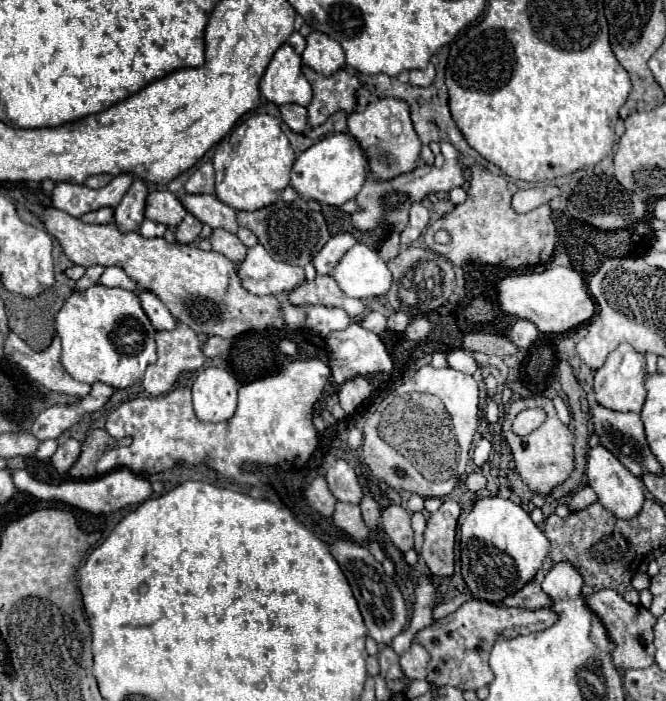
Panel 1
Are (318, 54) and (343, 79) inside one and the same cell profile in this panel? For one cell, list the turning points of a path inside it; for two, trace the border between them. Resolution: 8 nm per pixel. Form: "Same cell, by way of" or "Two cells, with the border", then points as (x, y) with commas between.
Two cells, with the border (303, 65), (307, 65), (325, 76), (333, 75), (338, 69), (347, 67)

